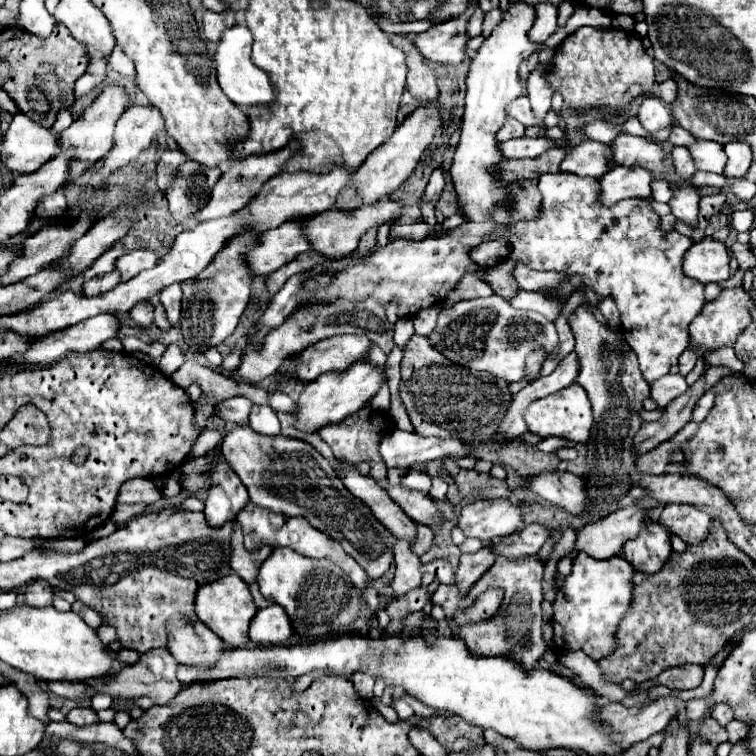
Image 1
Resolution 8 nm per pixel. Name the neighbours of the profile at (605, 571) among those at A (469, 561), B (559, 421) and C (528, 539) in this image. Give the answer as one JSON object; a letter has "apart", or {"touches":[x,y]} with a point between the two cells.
{"A":"apart","B":"apart","C":"apart"}

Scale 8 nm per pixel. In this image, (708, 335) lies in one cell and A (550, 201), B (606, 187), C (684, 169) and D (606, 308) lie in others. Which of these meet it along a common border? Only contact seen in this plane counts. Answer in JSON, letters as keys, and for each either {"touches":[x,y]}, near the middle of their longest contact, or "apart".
{"A":{"touches":[688,333]},"B":"apart","C":"apart","D":"apart"}

